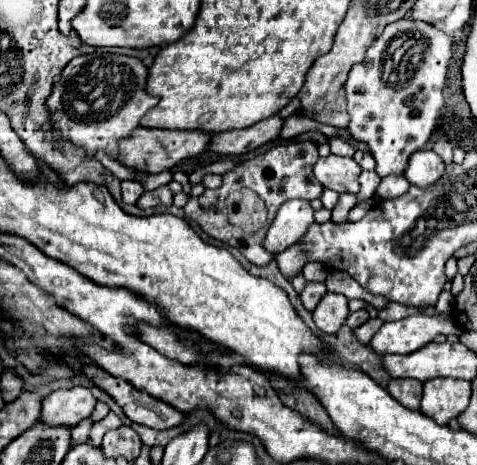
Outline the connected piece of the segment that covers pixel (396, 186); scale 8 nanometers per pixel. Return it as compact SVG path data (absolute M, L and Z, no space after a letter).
M389 176L389 178L383 178L375 196L379 200L385 200L385 198L397 198L401 196L411 184L405 180L405 176Z

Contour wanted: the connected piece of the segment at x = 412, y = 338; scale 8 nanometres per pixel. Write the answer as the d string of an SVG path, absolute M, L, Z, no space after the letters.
M413 314L403 320L385 322L373 336L371 346L377 354L409 354L429 344L437 334L453 334L455 324L451 318L437 318L435 314Z

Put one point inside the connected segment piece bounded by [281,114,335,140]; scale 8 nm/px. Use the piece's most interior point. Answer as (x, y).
(294, 125)

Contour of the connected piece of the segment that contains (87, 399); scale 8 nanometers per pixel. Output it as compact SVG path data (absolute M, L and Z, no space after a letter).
M71 386L59 388L51 392L43 400L41 420L51 426L77 426L83 418L91 416L95 410L97 398L85 386Z

